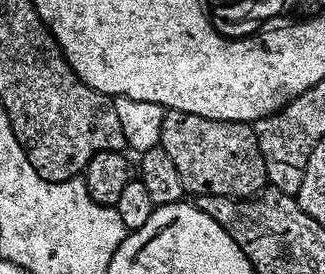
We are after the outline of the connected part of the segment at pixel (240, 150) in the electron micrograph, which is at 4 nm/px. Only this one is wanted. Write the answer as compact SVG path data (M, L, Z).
M167 110L160 129L160 145L180 173L183 192L191 196L219 195L229 199L249 199L267 186L264 157L249 123L220 121L196 113Z

